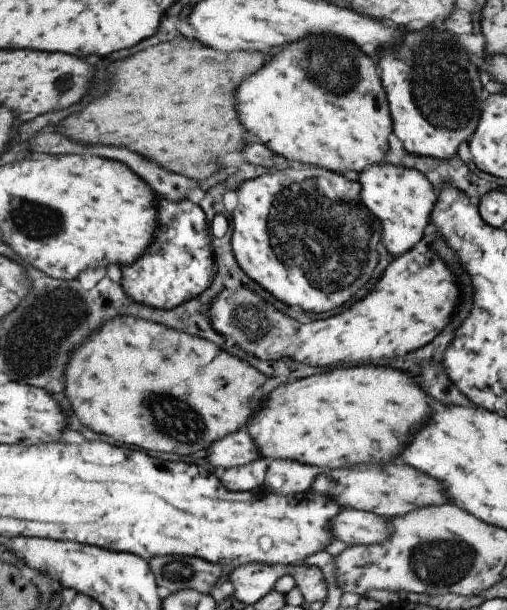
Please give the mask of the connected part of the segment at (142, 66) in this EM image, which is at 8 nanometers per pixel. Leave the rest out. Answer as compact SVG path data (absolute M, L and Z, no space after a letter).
M183 38L177 44L157 44L145 48L133 56L127 56L125 60L117 60L109 68L109 92L97 96L81 112L67 116L61 122L61 134L71 142L125 148L137 152L139 156L145 156L147 160L159 164L165 170L196 181L204 180L219 171L222 167L219 161L225 154L241 152L247 144L243 139L243 133L247 130L237 120L233 96L239 82L259 66L265 66L265 62L270 58L270 52L219 52L199 44L196 39L189 38Z

